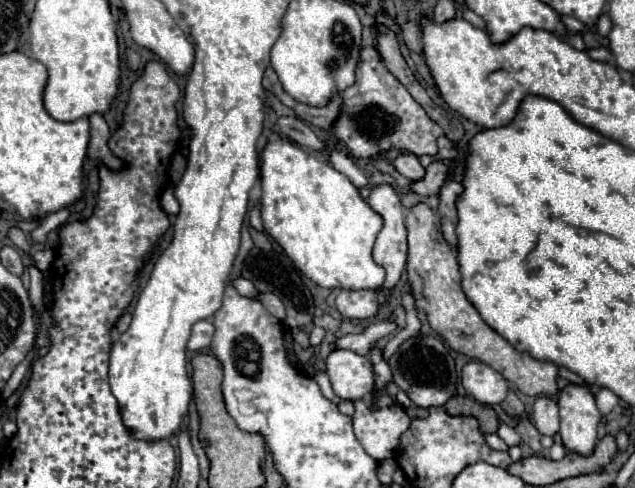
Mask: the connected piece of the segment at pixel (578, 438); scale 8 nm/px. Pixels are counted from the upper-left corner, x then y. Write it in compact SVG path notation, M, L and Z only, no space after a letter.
M570 384L560 390L560 436L568 452L590 456L596 446L596 428L600 424L600 412L596 400L586 386Z

